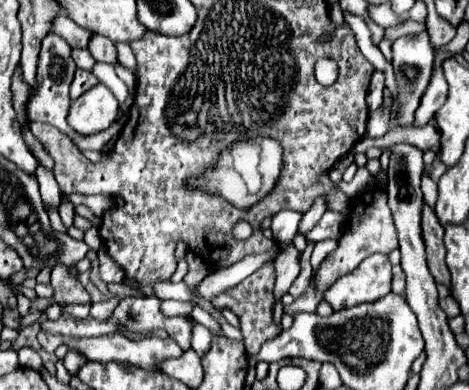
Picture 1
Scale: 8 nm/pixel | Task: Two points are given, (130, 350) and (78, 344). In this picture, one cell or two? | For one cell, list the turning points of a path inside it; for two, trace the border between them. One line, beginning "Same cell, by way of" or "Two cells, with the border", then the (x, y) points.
Same cell, by way of (104, 350)

